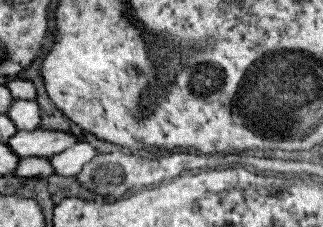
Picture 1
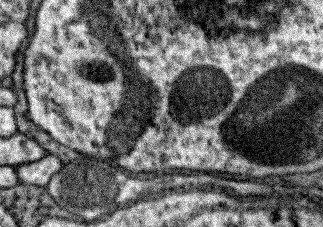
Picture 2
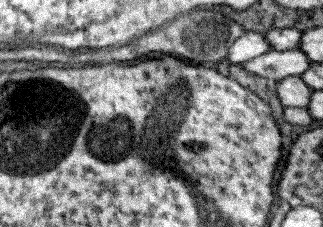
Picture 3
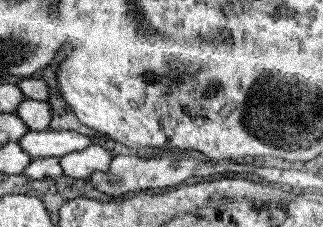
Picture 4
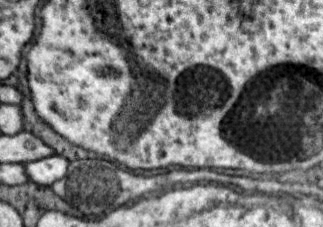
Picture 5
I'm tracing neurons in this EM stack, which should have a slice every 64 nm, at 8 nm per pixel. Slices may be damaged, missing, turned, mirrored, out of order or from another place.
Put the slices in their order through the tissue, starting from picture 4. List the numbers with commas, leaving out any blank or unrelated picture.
4, 1, 3, 5, 2

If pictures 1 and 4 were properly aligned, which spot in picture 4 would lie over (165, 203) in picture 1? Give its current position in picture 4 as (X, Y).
(166, 212)

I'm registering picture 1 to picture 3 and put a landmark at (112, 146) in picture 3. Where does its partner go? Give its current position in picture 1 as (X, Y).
(203, 72)

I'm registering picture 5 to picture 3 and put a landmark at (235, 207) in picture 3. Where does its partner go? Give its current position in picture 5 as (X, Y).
(85, 9)

